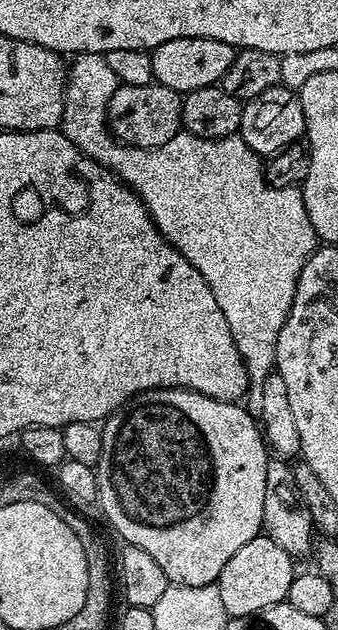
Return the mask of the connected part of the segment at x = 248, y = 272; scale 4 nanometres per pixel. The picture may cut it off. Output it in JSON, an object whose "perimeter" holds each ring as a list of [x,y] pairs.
{"perimeter":[[[81,54],[72,62],[75,63],[70,63],[67,72],[67,91],[63,101],[63,120],[61,123],[63,135],[82,154],[89,156],[94,162],[101,164],[106,170],[116,174],[143,201],[149,216],[155,221],[155,227],[161,232],[161,236],[165,236],[165,240],[169,244],[173,244],[173,248],[177,248],[177,252],[181,252],[181,256],[185,256],[185,260],[189,260],[189,264],[193,264],[193,268],[197,268],[197,272],[201,272],[201,276],[205,276],[205,280],[213,292],[213,300],[217,300],[217,308],[221,312],[221,316],[225,316],[225,324],[229,324],[229,332],[233,332],[233,340],[237,344],[237,352],[241,352],[241,360],[247,369],[248,379],[255,384],[263,382],[265,376],[269,376],[275,370],[277,336],[281,336],[281,328],[289,316],[289,308],[293,304],[293,296],[297,288],[297,280],[301,276],[301,268],[306,264],[308,256],[317,248],[315,229],[313,224],[309,224],[309,212],[305,212],[302,189],[299,186],[290,186],[289,188],[278,190],[270,186],[265,177],[265,166],[261,161],[260,155],[254,154],[249,148],[249,144],[245,144],[245,140],[238,136],[198,138],[196,134],[180,132],[173,136],[173,140],[148,150],[140,146],[129,146],[125,142],[120,142],[118,138],[112,136],[107,128],[107,105],[113,96],[113,92],[121,84],[117,80],[117,76],[113,76],[113,71],[109,69],[106,57],[101,54]]]}

